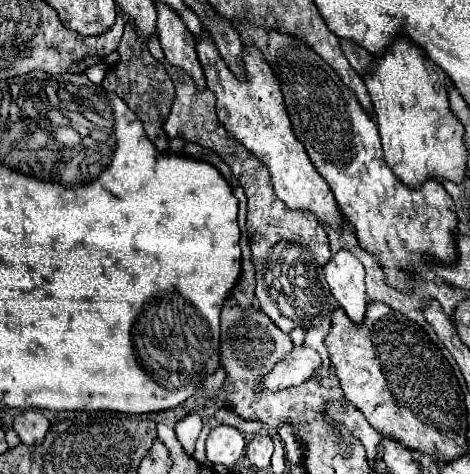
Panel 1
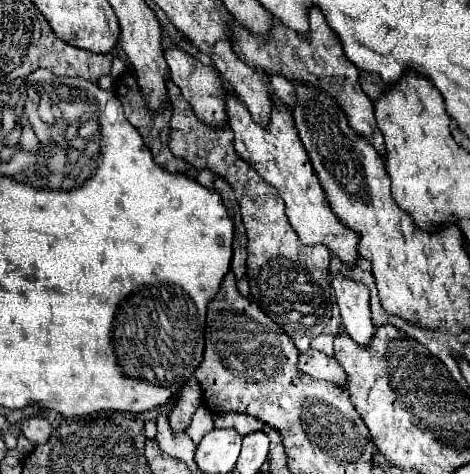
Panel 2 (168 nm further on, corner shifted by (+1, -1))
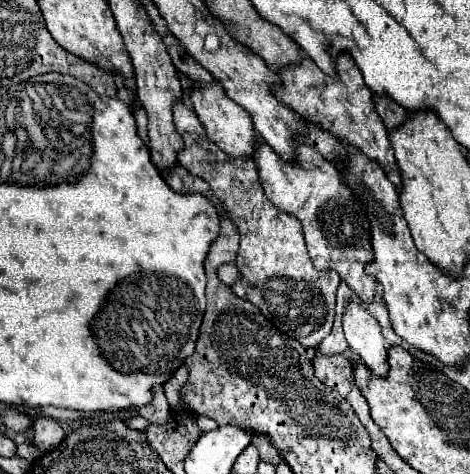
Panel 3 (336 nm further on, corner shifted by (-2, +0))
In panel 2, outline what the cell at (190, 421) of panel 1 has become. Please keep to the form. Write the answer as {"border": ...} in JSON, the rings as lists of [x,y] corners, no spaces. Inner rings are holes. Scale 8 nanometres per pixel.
{"border":[[[191,375],[187,385],[181,387],[181,391],[173,403],[173,409],[169,413],[169,423],[175,433],[185,431],[185,427],[189,425],[187,419],[193,417],[197,407],[201,407],[201,387],[199,387],[197,379]]]}

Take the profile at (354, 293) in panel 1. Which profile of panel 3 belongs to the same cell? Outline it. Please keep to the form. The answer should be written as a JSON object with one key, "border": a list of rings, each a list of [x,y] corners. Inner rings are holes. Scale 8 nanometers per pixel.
{"border":[[[348,302],[344,308],[342,326],[348,346],[360,356],[360,362],[364,362],[376,376],[386,376],[388,344],[380,332],[380,324],[368,308],[358,302]]]}

